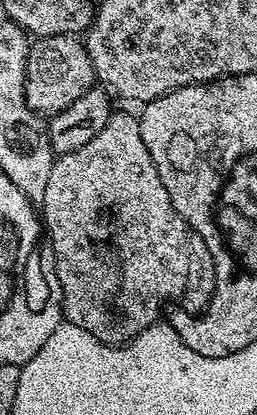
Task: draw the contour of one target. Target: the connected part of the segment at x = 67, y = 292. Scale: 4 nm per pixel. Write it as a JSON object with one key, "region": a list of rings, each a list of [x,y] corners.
{"region":[[[112,112],[105,127],[101,127],[101,131],[97,131],[97,135],[93,135],[93,139],[85,143],[85,147],[77,147],[77,151],[60,153],[56,156],[53,171],[49,171],[49,183],[45,183],[45,195],[41,202],[41,221],[45,226],[46,236],[47,233],[51,236],[49,255],[55,261],[53,272],[63,288],[63,316],[70,324],[81,327],[81,331],[89,331],[89,335],[96,337],[102,345],[125,345],[138,333],[148,329],[147,321],[164,312],[163,304],[186,291],[195,264],[198,261],[208,260],[207,248],[201,235],[180,215],[177,207],[173,207],[169,191],[165,191],[165,183],[161,183],[161,175],[157,175],[157,167],[149,155],[149,147],[145,147],[145,139],[141,139],[139,119],[134,112]]]}

